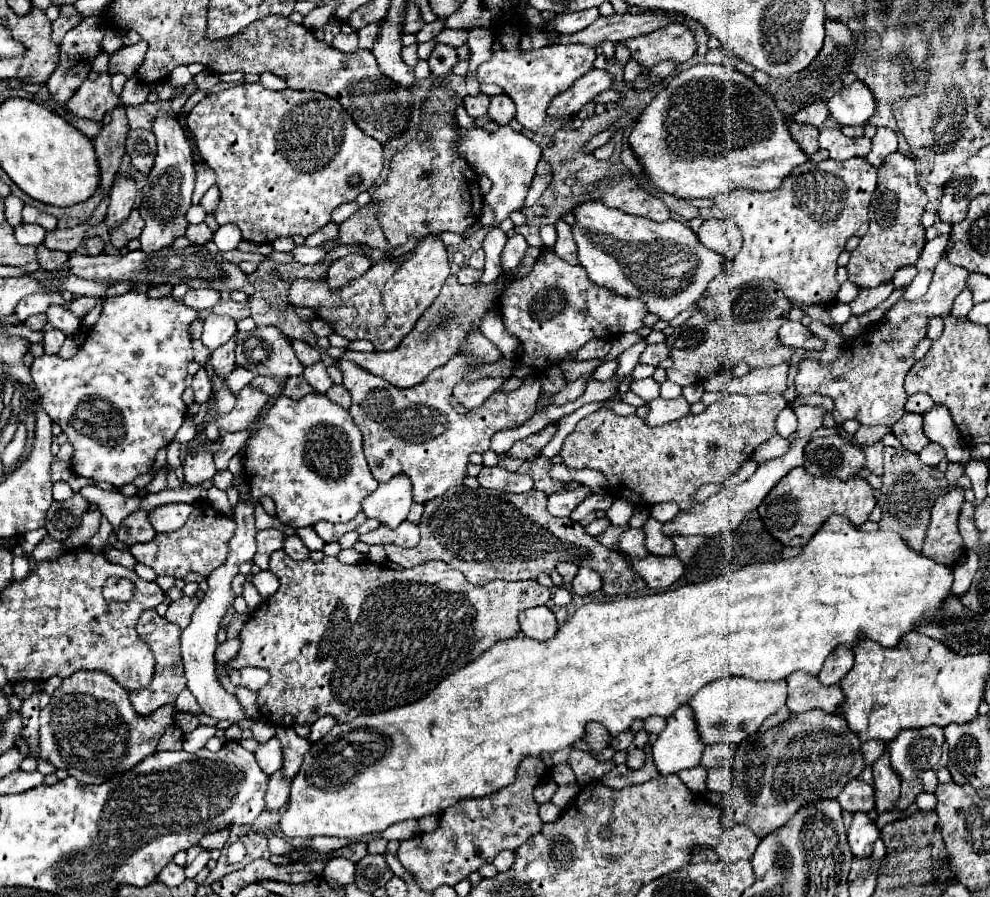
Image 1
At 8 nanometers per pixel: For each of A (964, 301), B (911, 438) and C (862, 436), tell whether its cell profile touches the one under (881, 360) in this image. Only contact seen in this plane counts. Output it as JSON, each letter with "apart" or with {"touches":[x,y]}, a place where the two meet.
{"A":{"touches":[954,299]},"B":{"touches":[898,420]},"C":{"touches":[876,424]}}

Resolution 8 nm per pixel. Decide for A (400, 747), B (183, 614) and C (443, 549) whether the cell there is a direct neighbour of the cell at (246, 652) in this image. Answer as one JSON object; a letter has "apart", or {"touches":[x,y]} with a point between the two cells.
{"A":{"touches":[434,688]},"B":"apart","C":{"touches":[464,575]}}

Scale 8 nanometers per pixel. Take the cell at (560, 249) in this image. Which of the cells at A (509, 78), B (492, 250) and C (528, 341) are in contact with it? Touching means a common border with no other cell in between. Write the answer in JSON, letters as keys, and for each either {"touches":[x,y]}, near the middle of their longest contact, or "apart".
{"A":"apart","B":"apart","C":{"touches":[562,258]}}

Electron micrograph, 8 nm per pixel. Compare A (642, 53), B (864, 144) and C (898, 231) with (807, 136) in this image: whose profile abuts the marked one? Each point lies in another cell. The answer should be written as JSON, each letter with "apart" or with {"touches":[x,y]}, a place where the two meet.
{"A":"apart","B":{"touches":[817,138]},"C":"apart"}

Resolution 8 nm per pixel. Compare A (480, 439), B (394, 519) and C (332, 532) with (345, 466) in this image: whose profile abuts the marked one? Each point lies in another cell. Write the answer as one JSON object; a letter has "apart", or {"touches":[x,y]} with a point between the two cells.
{"A":{"touches":[362,446]},"B":{"touches":[368,495]},"C":{"touches":[337,523]}}

